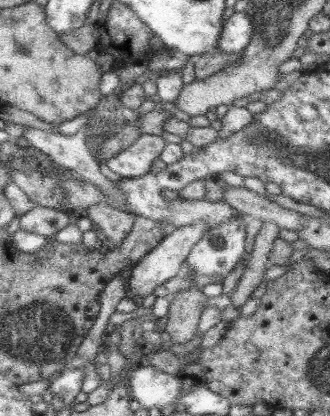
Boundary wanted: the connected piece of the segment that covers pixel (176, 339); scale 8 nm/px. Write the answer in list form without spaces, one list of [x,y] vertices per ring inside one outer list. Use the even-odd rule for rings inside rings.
[[[189,287],[186,291],[180,291],[174,293],[173,297],[170,299],[169,312],[168,312],[168,324],[166,326],[165,332],[172,338],[172,343],[174,345],[184,344],[190,341],[195,335],[197,335],[199,319],[202,314],[202,308],[208,300],[208,297],[202,293],[202,288],[200,287]]]

